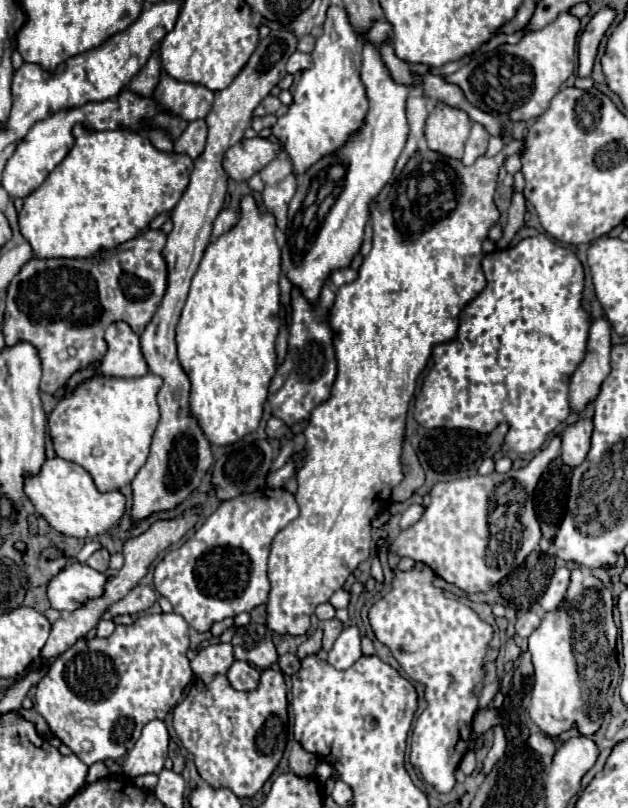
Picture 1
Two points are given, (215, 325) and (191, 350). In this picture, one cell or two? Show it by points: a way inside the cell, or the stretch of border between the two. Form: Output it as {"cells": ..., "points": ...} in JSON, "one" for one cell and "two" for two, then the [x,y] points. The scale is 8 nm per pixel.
{"cells":"one","points":[[211,332],[191,345]]}

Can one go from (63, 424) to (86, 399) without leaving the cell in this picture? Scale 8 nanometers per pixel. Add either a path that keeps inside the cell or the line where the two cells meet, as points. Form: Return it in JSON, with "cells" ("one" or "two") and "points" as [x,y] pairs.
{"cells":"one","points":[[83,433]]}

